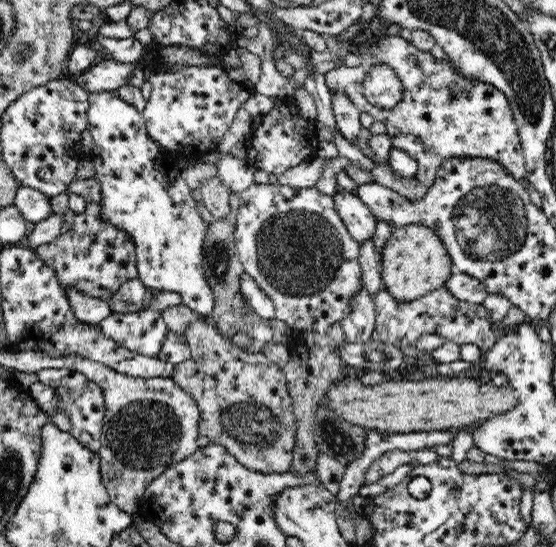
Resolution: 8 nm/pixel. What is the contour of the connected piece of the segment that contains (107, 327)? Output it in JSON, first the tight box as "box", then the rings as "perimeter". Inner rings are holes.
{"box":[86,305,169,357],"perimeter":[[[151,305],[131,313],[112,312],[101,322],[86,325],[100,329],[118,344],[150,357],[158,356],[169,333],[163,316]]]}

